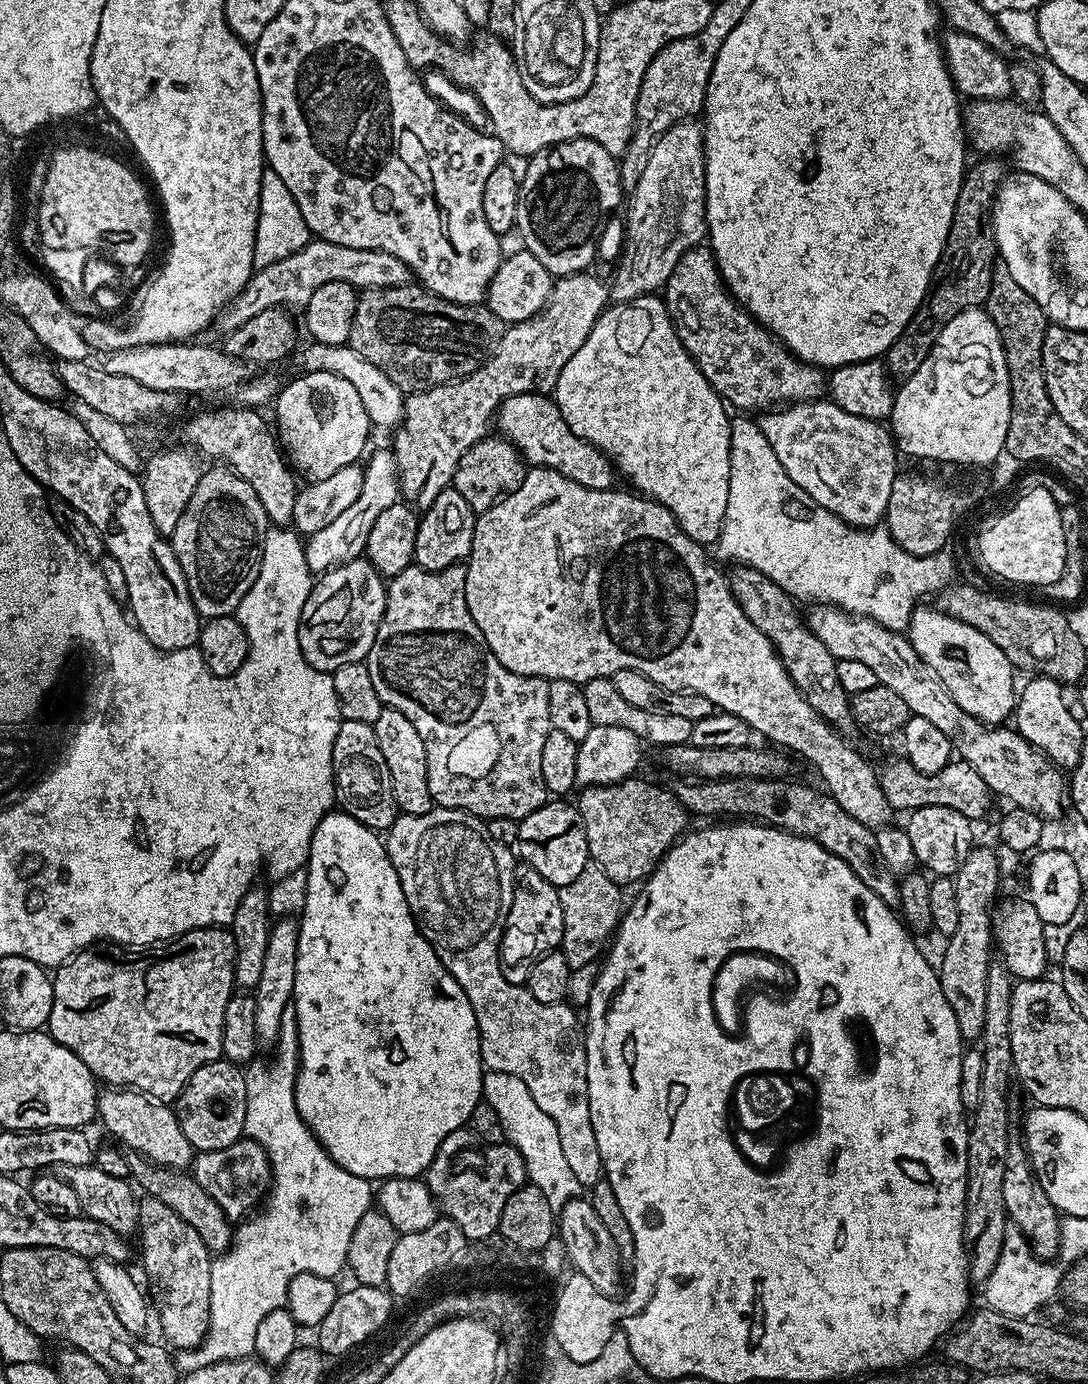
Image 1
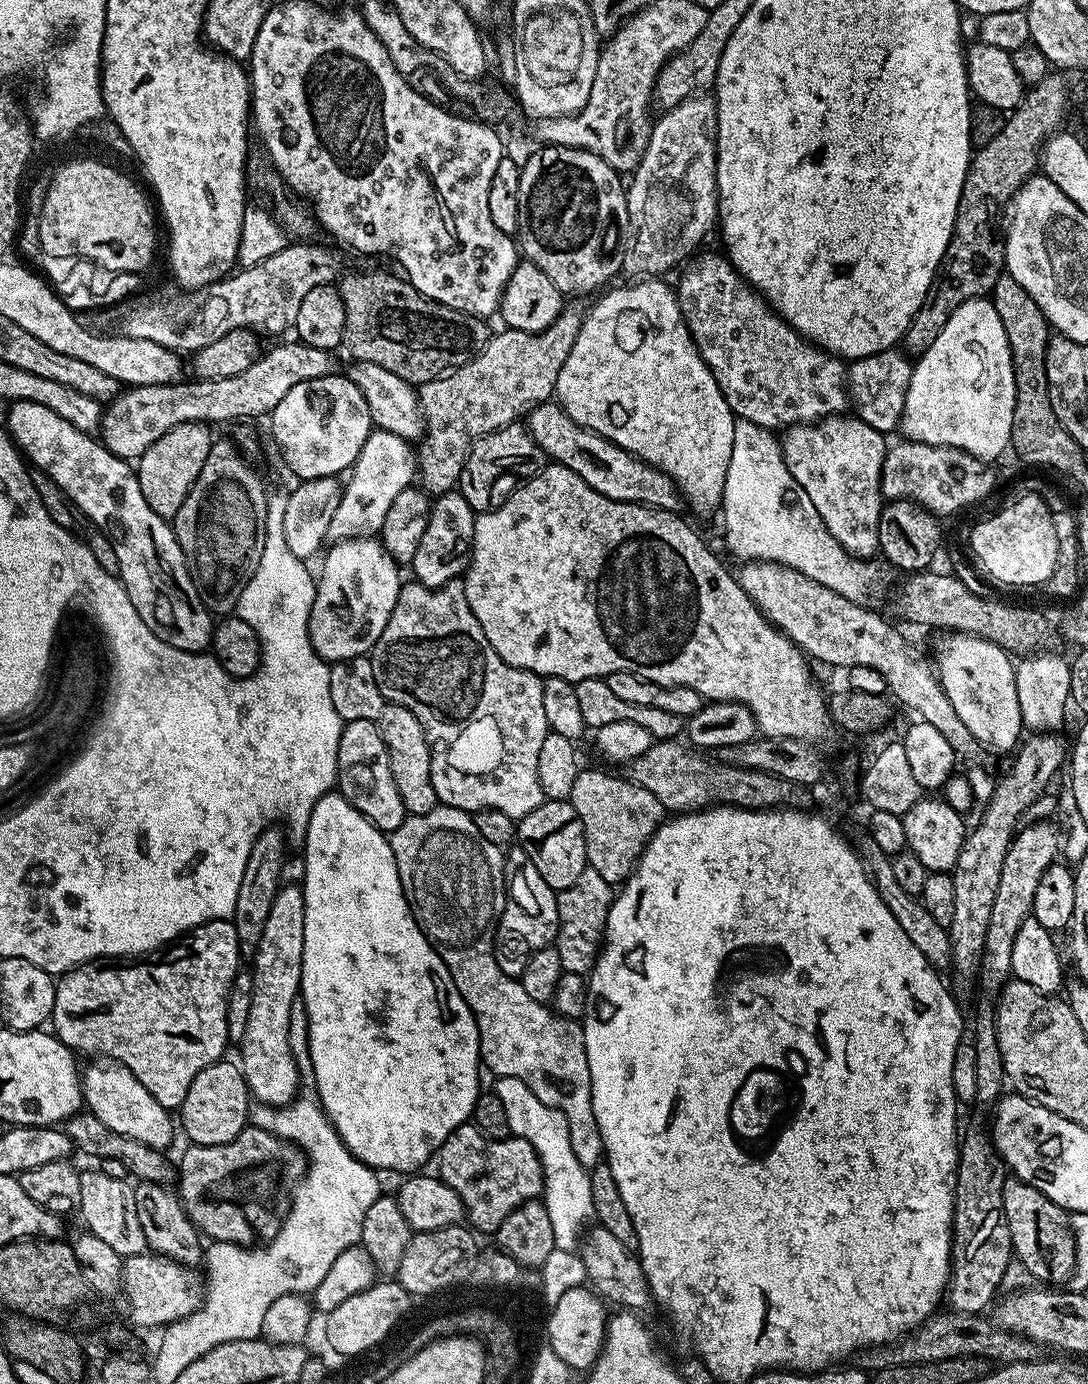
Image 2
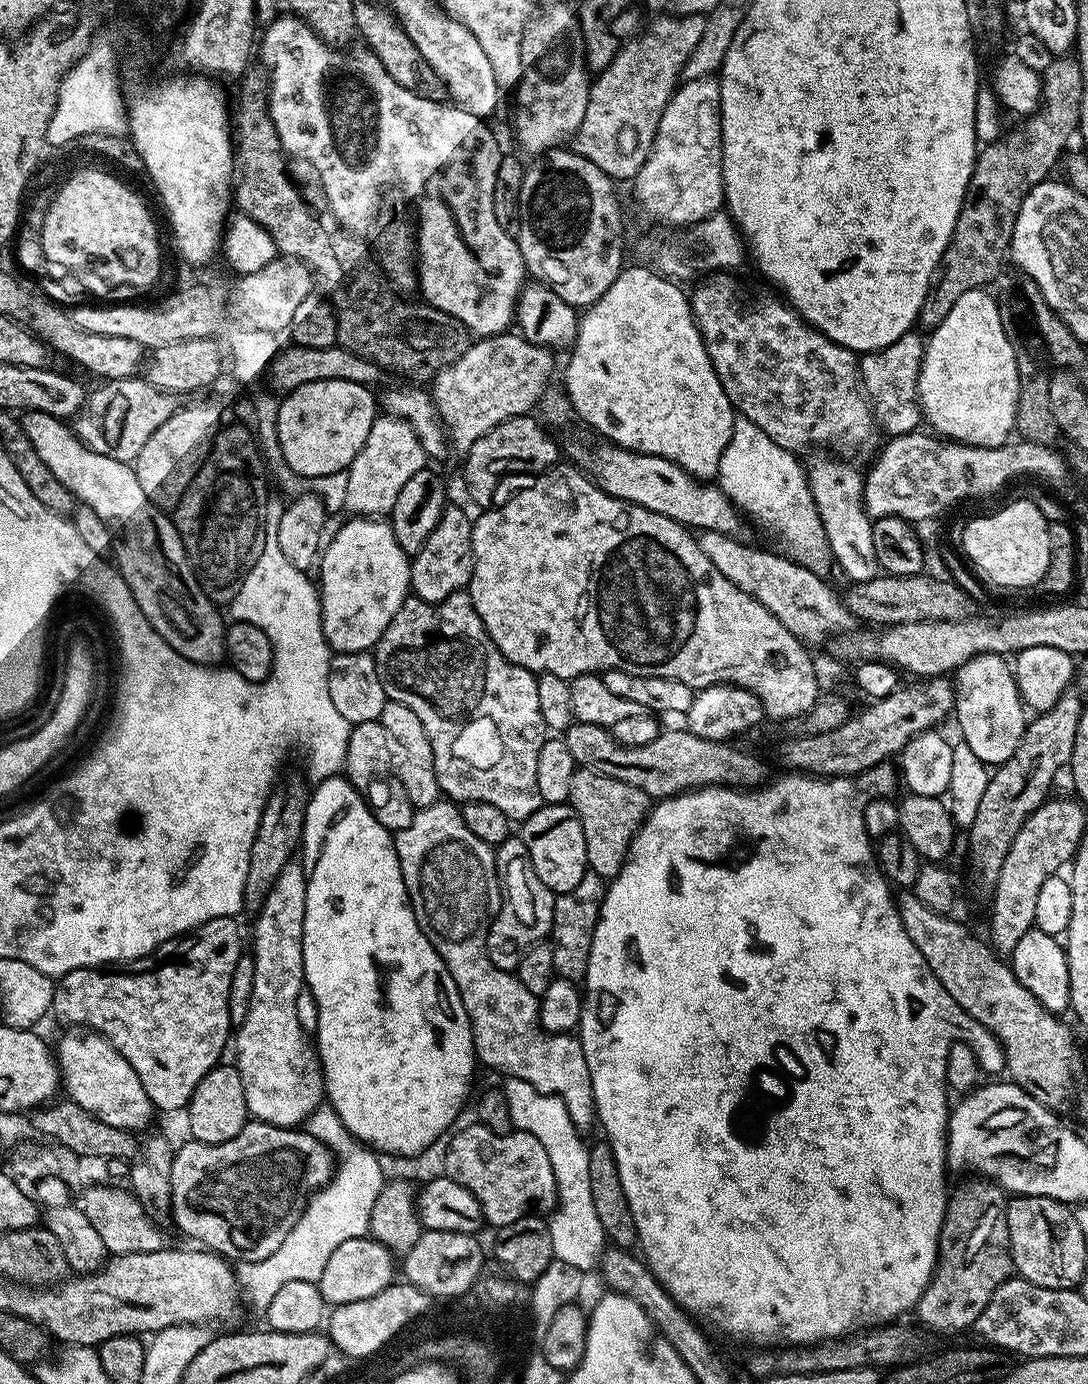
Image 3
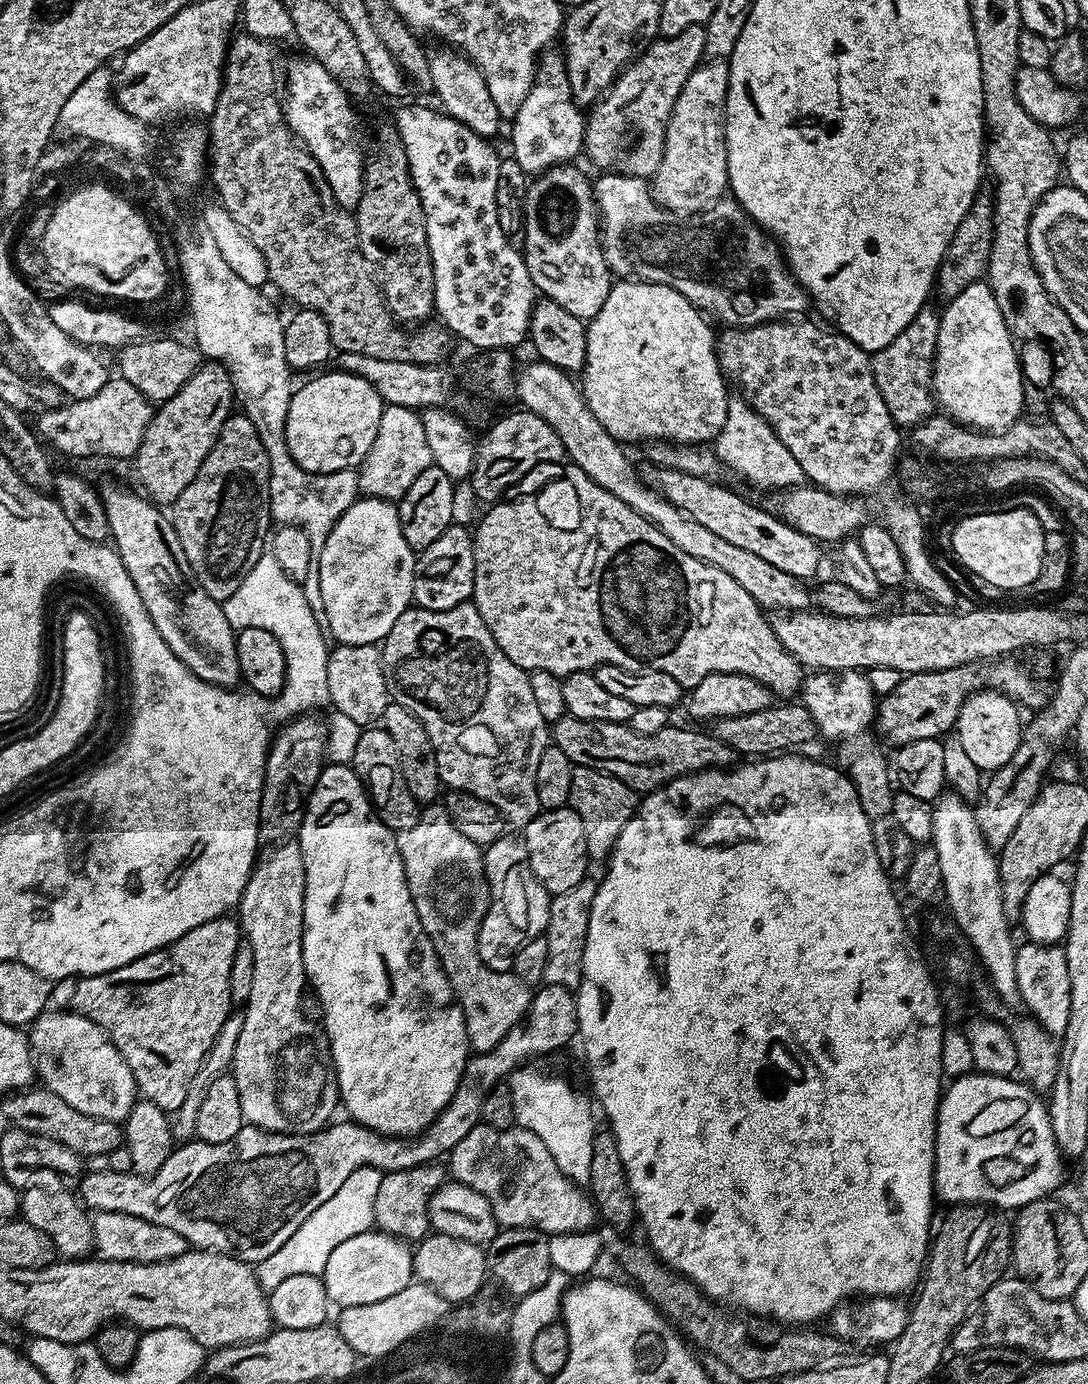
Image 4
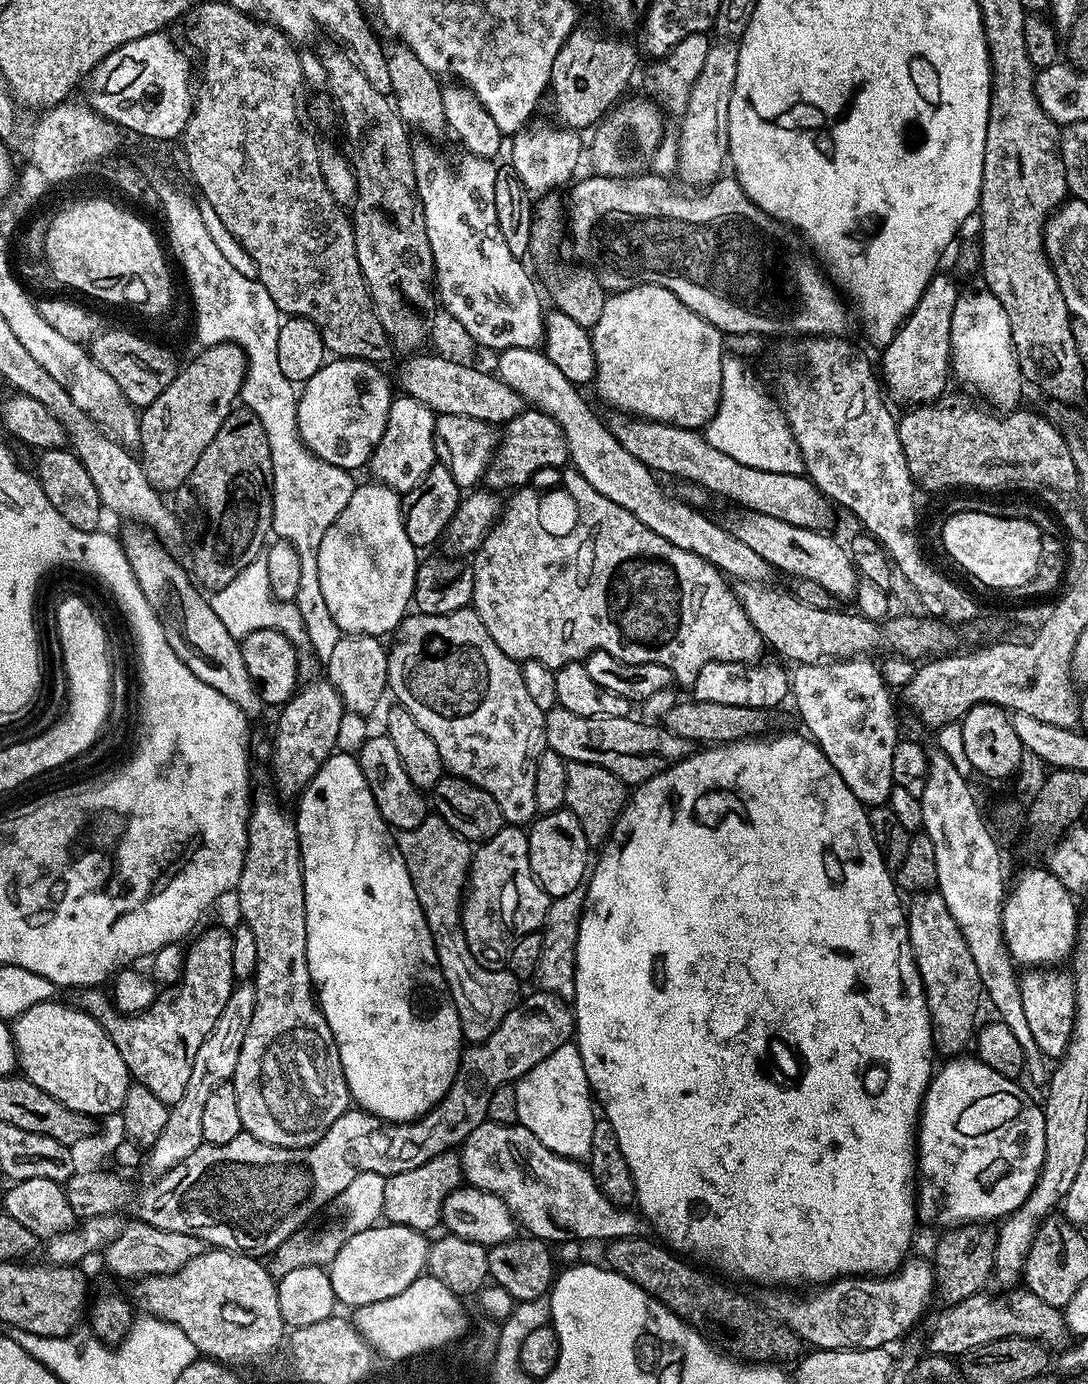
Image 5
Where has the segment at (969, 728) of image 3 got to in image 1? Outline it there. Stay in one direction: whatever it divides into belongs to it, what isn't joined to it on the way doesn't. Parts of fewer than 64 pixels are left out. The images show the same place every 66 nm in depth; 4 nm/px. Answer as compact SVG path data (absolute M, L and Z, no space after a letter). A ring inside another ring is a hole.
M917 607L908 624L907 637L926 663L942 678L946 690L976 720L989 726L1000 726L1013 715L1018 688L1012 685L1014 669L1006 655L982 631L949 616L939 607Z

